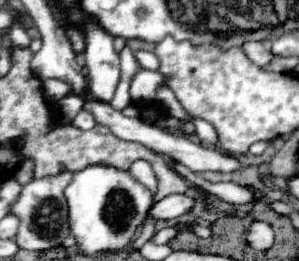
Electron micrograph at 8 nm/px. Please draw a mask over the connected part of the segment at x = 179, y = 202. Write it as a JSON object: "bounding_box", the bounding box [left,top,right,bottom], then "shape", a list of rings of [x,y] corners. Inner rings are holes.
{"bounding_box":[147,194,193,222],"shape":[[[173,194],[173,196],[167,196],[167,198],[159,200],[159,202],[155,202],[155,204],[149,208],[147,216],[155,218],[157,222],[175,220],[175,218],[179,218],[181,214],[189,212],[191,206],[193,206],[193,200],[191,200],[189,196],[185,196],[185,194]]]}

